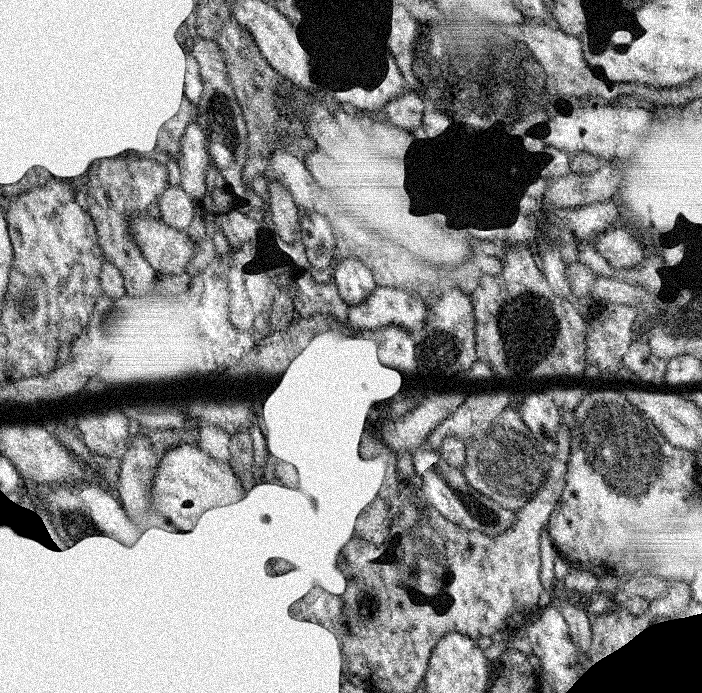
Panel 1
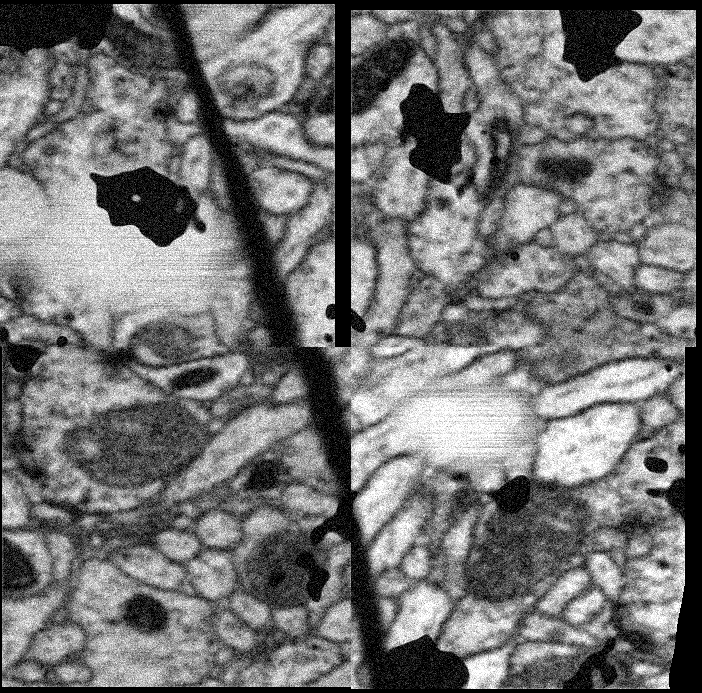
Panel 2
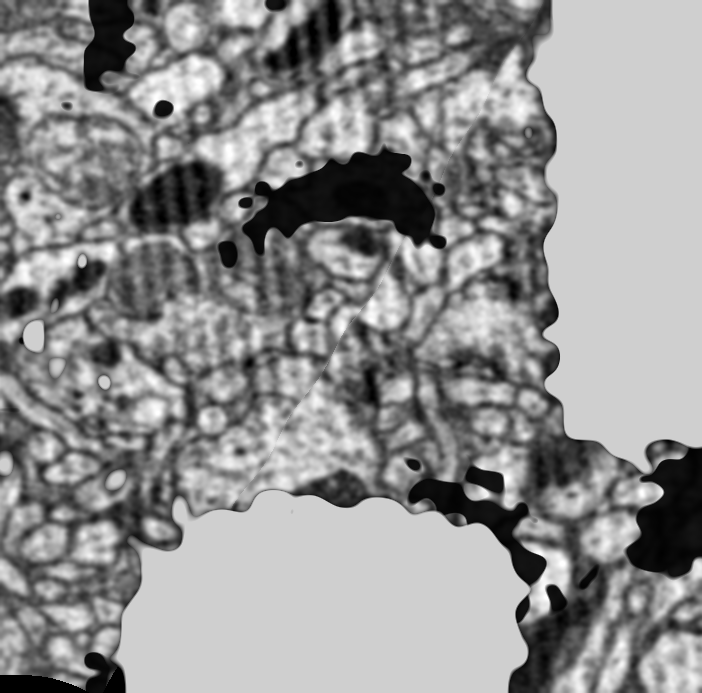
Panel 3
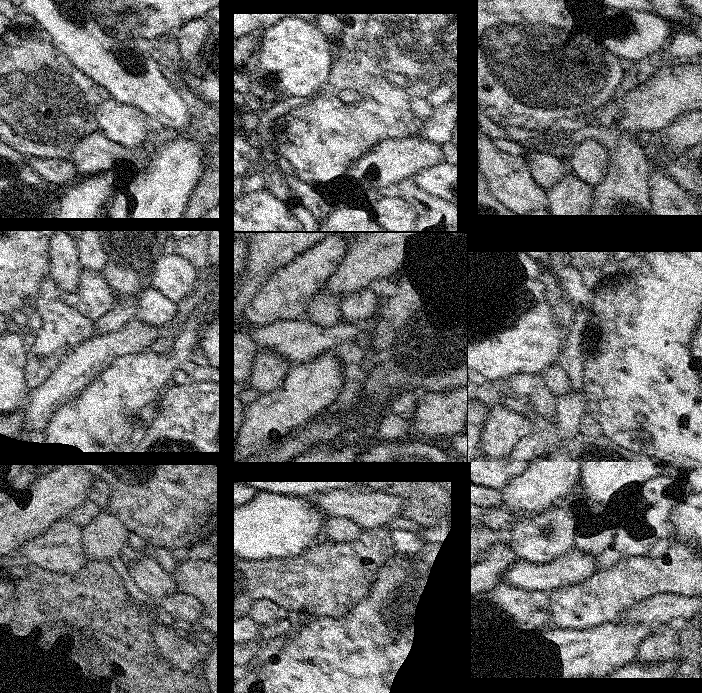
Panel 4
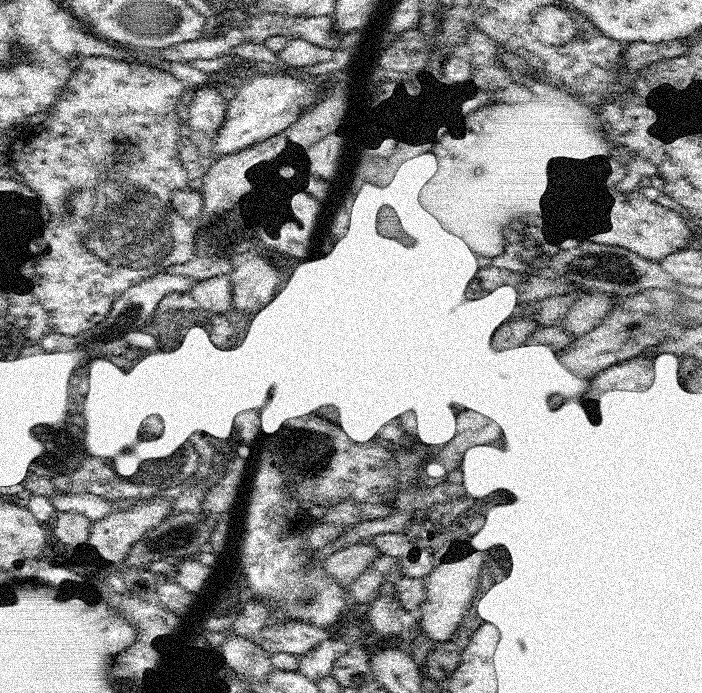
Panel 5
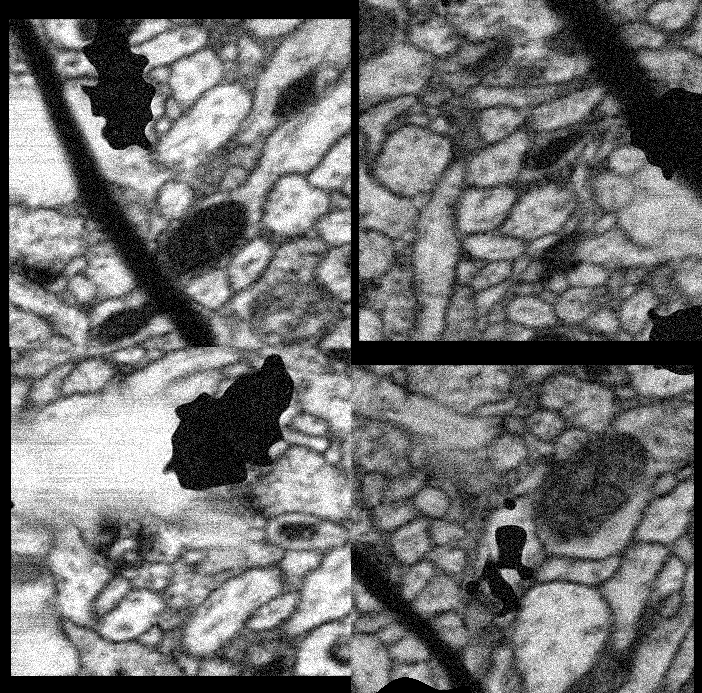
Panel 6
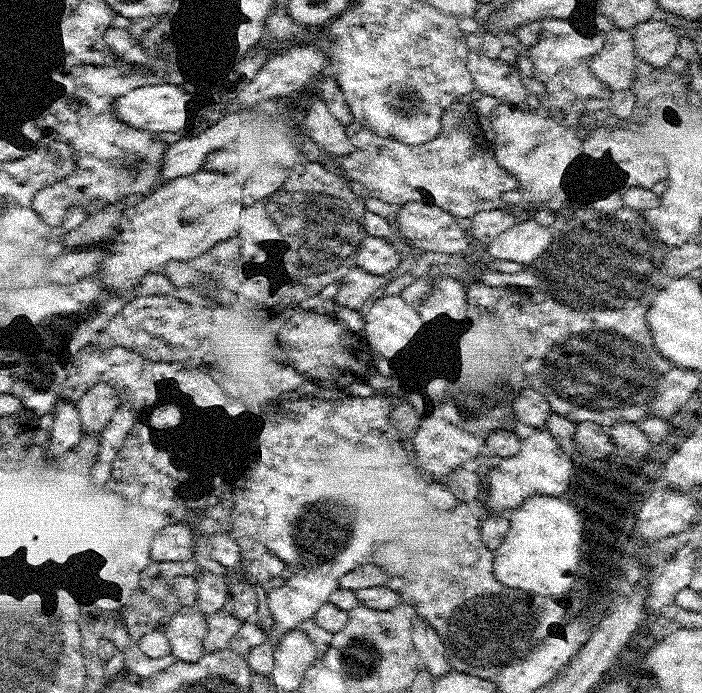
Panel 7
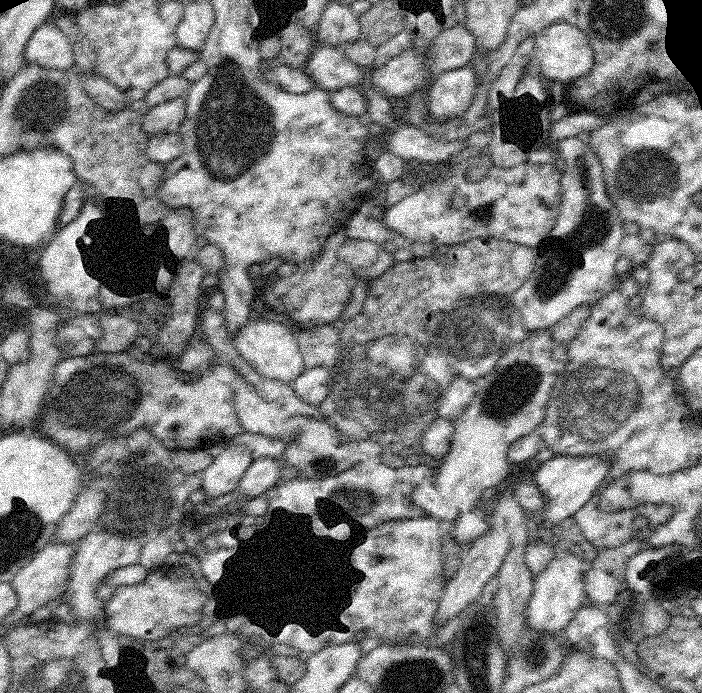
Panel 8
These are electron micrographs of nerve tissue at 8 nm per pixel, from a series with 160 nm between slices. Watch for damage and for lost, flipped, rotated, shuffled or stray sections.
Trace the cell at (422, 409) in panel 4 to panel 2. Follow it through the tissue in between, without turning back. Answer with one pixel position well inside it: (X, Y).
(569, 586)

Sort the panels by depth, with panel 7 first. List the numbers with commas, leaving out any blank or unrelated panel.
7, 8, 3, 6, 5, 1, 2, 4

